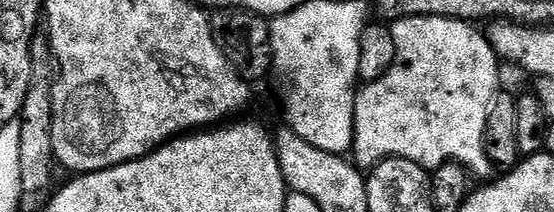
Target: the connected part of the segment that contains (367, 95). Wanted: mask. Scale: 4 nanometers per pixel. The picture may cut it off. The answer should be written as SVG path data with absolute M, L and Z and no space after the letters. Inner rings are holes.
M448 17L401 19L390 26L397 47L393 67L381 79L366 82L355 94L353 161L360 170L370 171L386 157L400 157L428 171L455 161L465 166L475 179L493 173L487 154L487 128L489 115L501 92L501 62L490 40L475 29L478 28L470 21L454 21Z

